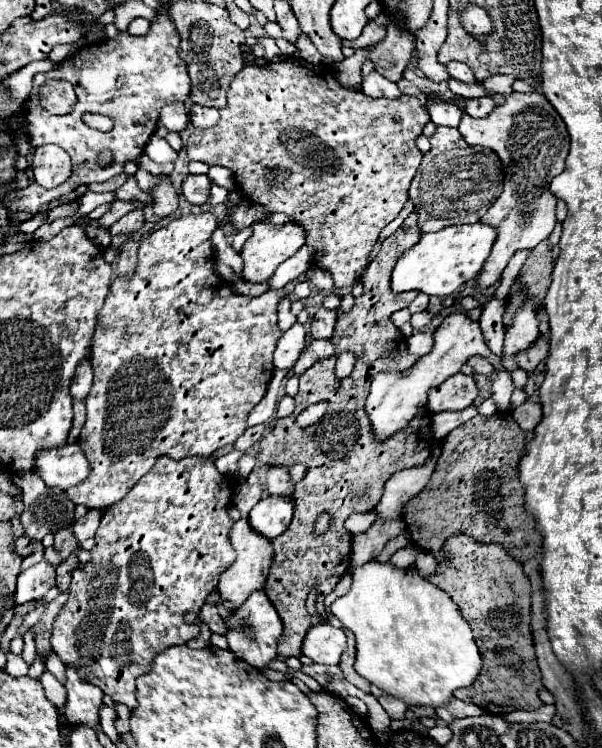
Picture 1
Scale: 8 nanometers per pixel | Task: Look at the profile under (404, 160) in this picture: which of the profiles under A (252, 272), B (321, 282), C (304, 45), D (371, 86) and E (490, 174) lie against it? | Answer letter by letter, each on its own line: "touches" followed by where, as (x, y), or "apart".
A: touches (303, 227)
B: touches (326, 272)
C: touches (311, 63)
D: touches (378, 97)
E: touches (414, 175)

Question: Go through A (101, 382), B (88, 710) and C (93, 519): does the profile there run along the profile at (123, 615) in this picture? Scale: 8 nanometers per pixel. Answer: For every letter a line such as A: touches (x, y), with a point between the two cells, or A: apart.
A: touches (150, 469)
B: touches (86, 680)
C: touches (99, 524)

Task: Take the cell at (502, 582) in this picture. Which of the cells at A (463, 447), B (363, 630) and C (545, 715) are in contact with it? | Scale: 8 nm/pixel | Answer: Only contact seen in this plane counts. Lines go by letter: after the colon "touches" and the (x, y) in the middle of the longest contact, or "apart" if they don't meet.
A: touches (478, 541)
B: touches (471, 631)
C: touches (523, 710)

